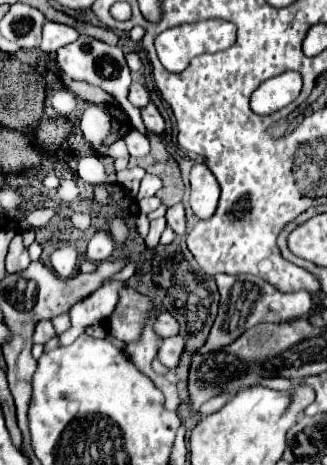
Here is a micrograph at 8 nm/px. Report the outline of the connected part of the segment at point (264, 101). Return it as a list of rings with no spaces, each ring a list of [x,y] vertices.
[[[295,71],[281,73],[257,87],[257,91],[251,95],[251,109],[259,115],[279,111],[281,107],[295,101],[299,91],[301,91],[301,75]]]

